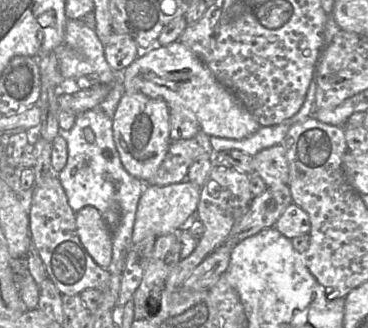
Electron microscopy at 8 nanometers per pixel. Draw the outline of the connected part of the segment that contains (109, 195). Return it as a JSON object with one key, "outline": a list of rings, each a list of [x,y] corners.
{"outline":[[[99,107],[77,114],[74,126],[68,131],[60,130],[58,136],[67,141],[68,159],[65,167],[58,172],[58,177],[72,210],[78,212],[85,206],[93,206],[100,213],[105,213],[111,202],[117,202],[120,206],[121,220],[118,227],[112,232],[112,261],[108,270],[111,275],[121,276],[125,266],[125,259],[131,247],[138,202],[146,184],[140,179],[131,176],[123,167],[113,138],[112,118],[107,116]]]}

